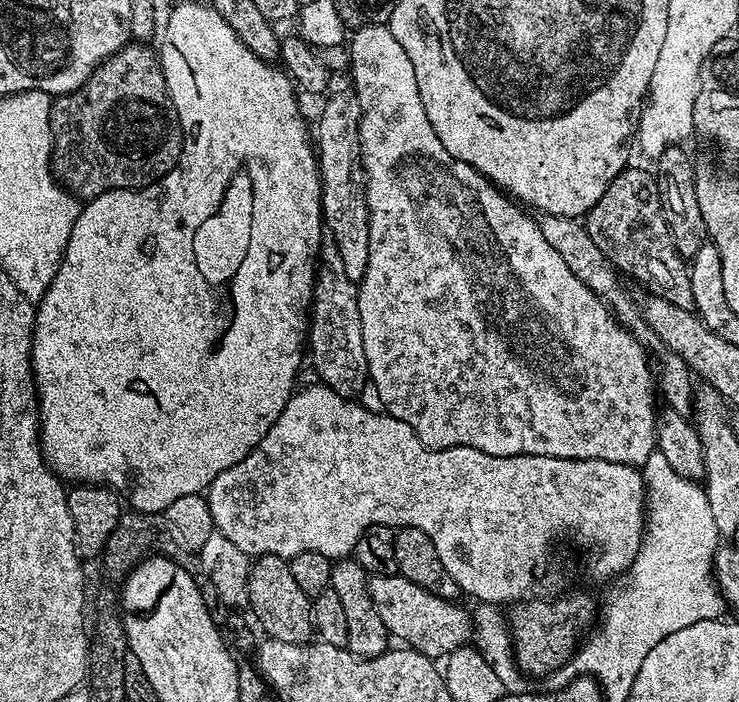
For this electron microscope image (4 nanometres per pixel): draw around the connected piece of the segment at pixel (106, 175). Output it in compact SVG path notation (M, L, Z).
M129 42L108 60L102 61L77 92L67 92L53 99L52 175L73 196L87 202L119 188L145 188L161 180L180 161L184 132L174 127L172 98L168 95L160 58L144 42Z

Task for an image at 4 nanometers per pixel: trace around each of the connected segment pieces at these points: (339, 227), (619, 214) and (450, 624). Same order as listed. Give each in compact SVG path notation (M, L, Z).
M333 91L327 97L329 100L320 112L316 128L314 124L314 147L320 166L320 195L326 230L338 246L338 254L342 254L342 266L346 266L347 276L358 282L366 274L366 262L370 258L370 226L364 189L364 162L360 158L362 106L355 91L347 91Z
M625 167L623 172L606 186L606 194L588 211L585 228L598 250L625 277L648 280L662 298L674 302L674 306L692 308L692 287L688 277L690 268L685 257L674 246L668 223L662 210L660 191L655 175L644 168Z
M399 574L394 576L368 577L370 598L378 606L378 614L386 625L389 637L396 636L401 645L413 648L431 660L439 661L447 658L452 652L465 647L473 639L474 629L469 609L463 608L456 600L438 598L438 594L430 594L430 590L422 590L422 586L414 586L410 578Z

